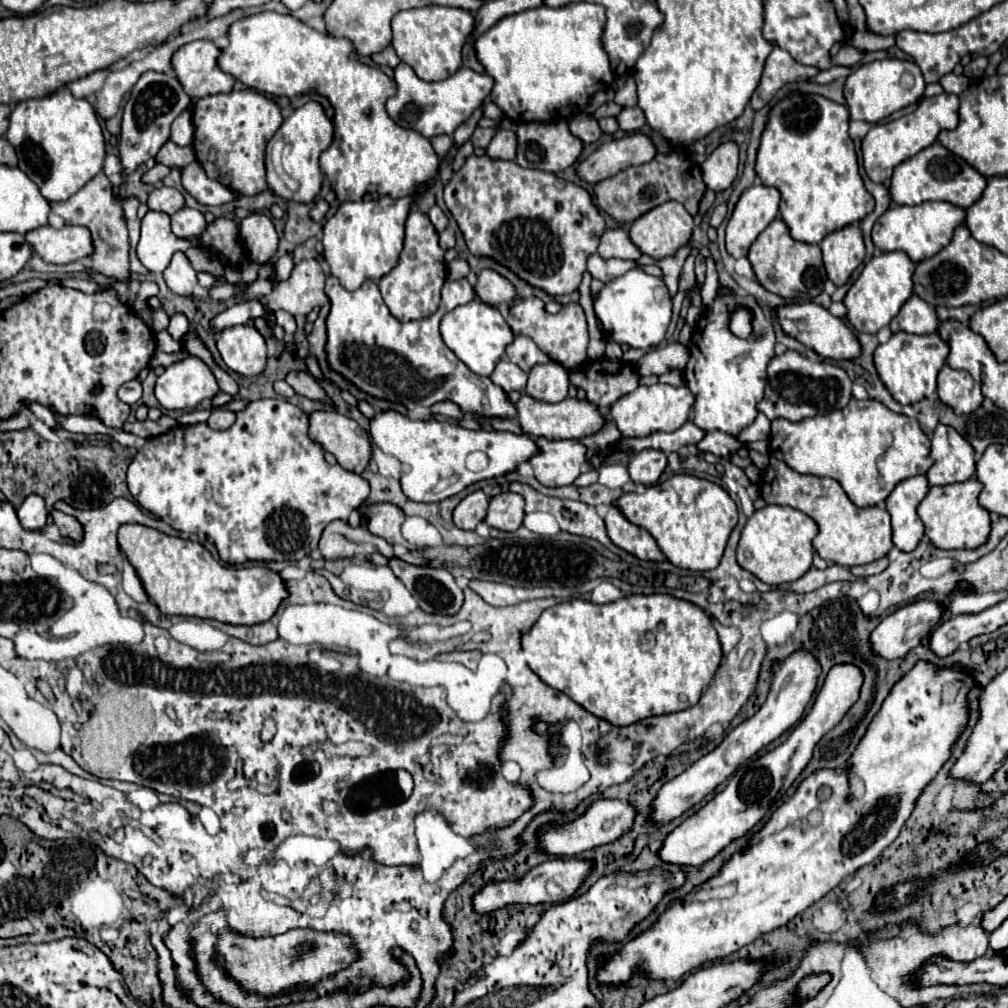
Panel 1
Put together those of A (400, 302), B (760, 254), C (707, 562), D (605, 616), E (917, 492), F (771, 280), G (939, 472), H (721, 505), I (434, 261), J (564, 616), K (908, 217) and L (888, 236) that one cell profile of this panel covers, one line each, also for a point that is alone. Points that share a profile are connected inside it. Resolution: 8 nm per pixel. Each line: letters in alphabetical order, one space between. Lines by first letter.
A I
B F
C H
D J
E
G
K L

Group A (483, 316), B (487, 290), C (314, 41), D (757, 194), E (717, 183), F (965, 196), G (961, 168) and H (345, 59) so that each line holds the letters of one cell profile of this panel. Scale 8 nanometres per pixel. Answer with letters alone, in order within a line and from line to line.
A
B
C H
D
E
F G

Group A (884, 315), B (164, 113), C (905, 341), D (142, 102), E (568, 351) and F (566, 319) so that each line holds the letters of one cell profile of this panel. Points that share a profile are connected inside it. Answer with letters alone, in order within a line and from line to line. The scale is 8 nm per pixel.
A
B D
C
E F

